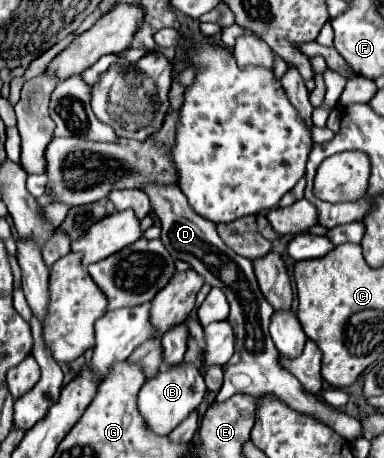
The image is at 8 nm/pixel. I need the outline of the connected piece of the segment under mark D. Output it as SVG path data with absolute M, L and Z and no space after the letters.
M151 183L145 187L145 193L151 199L153 213L161 221L161 231L163 231L161 241L165 249L171 253L171 257L189 263L205 279L205 283L209 283L211 287L219 287L227 295L227 301L231 305L229 323L235 333L235 353L229 359L229 363L223 365L223 387L217 393L215 403L223 403L237 393L245 393L251 397L273 393L281 401L285 401L289 407L301 413L311 413L313 417L319 417L329 427L333 427L341 437L345 437L347 441L353 441L361 433L361 423L349 417L347 413L331 409L325 403L321 403L315 395L303 389L297 377L293 377L285 367L279 365L279 353L269 335L269 323L275 311L265 301L257 285L253 263L233 253L233 249L229 249L221 241L217 227L193 211L193 207L187 203L187 197L181 193L179 187L173 187L173 185L163 187L163 185Z

